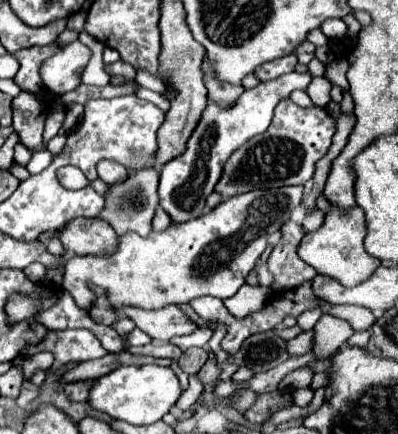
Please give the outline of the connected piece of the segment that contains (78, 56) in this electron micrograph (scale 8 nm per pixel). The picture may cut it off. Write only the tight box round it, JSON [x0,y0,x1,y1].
[39,40,91,94]

